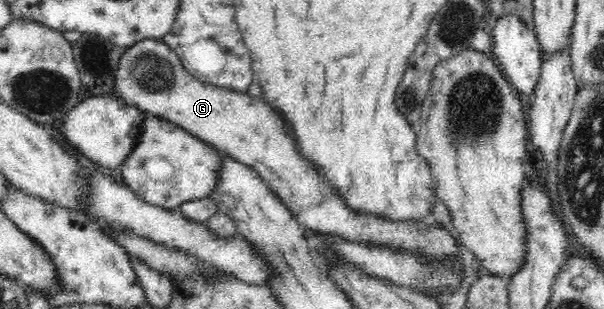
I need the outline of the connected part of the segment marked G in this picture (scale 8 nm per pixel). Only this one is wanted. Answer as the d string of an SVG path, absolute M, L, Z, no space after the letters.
M145 39L137 41L131 48L126 48L118 61L118 69L115 71L113 94L118 99L123 99L128 105L137 107L140 111L150 116L165 118L170 123L189 131L198 139L213 146L222 155L230 156L240 163L250 166L260 174L260 178L279 197L279 200L292 212L303 228L320 231L324 234L339 236L342 240L366 242L366 244L378 244L394 248L396 252L406 250L432 256L433 261L442 261L442 258L456 256L462 262L461 254L458 254L458 246L448 230L440 226L431 217L422 221L388 221L383 217L352 211L345 204L344 198L332 189L323 177L319 175L317 167L306 161L297 152L294 136L289 125L283 121L281 113L267 103L264 99L250 96L248 92L240 93L230 88L212 85L198 81L188 70L183 67L178 54L172 51L163 40Z

